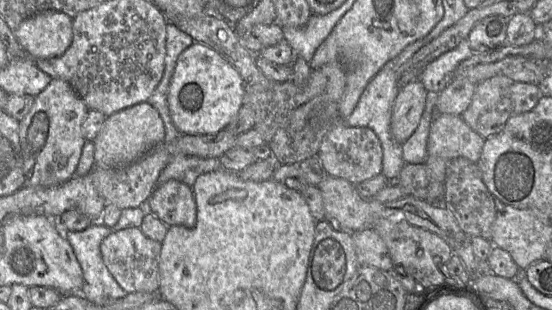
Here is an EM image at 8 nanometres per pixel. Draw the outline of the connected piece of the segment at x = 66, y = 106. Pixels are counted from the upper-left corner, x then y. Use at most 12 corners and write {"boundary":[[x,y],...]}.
{"boundary":[[52,79],[19,126],[25,186],[75,176],[88,107]]}

